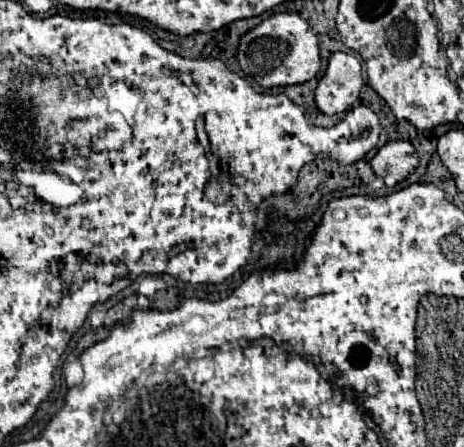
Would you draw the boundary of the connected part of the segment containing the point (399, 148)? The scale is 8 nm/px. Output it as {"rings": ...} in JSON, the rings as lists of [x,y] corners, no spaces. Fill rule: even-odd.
{"rings":[[[407,140],[387,142],[371,160],[371,168],[385,186],[393,188],[397,182],[407,178],[419,164],[417,152]]]}

